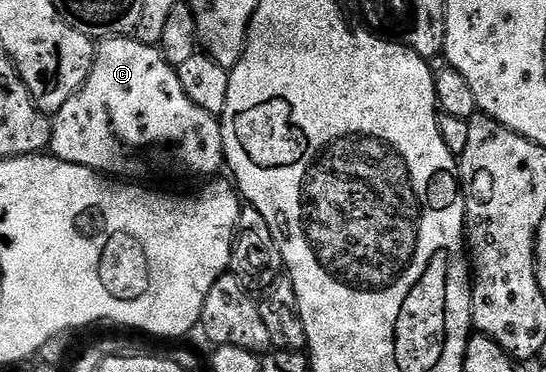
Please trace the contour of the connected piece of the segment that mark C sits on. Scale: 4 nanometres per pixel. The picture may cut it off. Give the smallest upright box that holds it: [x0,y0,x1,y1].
[48,36,225,180]

